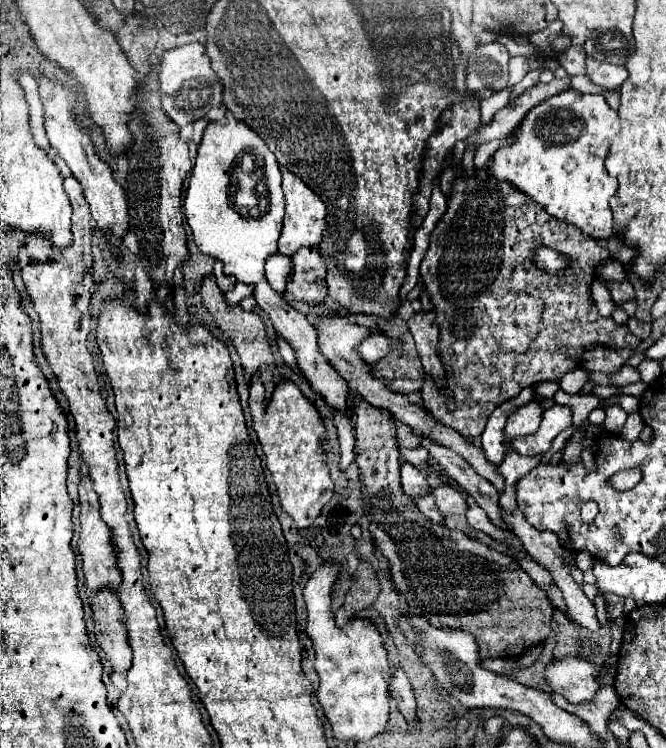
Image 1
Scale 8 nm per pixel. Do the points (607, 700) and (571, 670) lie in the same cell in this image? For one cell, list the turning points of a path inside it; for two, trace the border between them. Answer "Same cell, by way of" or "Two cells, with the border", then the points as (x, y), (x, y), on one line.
Two cells, with the border (553, 693), (562, 695), (567, 701), (574, 704), (584, 703), (594, 699), (600, 684)

